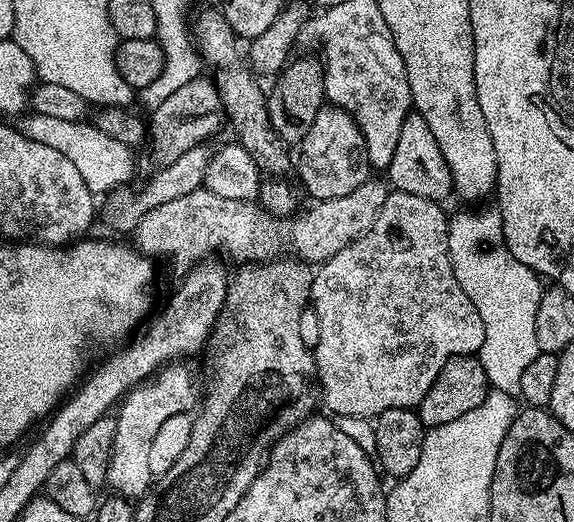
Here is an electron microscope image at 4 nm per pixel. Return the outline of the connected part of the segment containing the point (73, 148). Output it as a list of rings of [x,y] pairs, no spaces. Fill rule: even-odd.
[[[28,113],[19,120],[18,130],[26,137],[30,137],[30,141],[38,141],[41,145],[50,145],[50,149],[58,149],[58,153],[62,153],[76,166],[78,174],[81,175],[82,181],[86,181],[93,196],[100,197],[127,184],[124,182],[132,175],[134,151],[114,137],[94,133],[93,128],[91,126],[88,128],[86,124],[84,121],[74,123],[61,121],[58,117]]]

